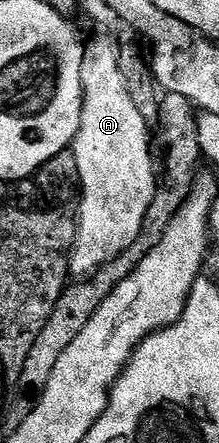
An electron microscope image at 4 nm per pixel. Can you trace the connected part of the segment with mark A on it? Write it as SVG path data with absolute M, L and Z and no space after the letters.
M106 32L95 33L95 38L85 43L86 51L84 52L84 64L80 68L80 80L82 81L82 119L80 120L80 128L78 135L74 138L72 149L76 156L76 168L80 168L80 203L82 207L76 213L76 225L78 227L78 235L74 241L74 251L70 254L70 273L75 279L85 280L94 274L102 266L108 264L112 260L116 260L116 256L120 256L128 248L132 248L132 244L138 241L144 220L148 216L148 208L152 204L156 193L156 158L152 153L152 130L144 120L144 116L140 116L140 110L136 108L136 104L132 104L132 96L128 96L128 84L124 84L124 72L120 72L120 56L122 55L122 46L117 37L111 36Z

